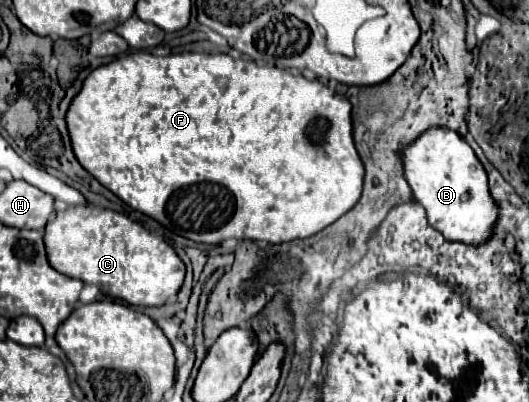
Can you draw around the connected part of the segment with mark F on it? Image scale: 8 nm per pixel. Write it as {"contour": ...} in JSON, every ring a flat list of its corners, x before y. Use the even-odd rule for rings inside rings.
{"contour":[[201,24,194,31,202,32,206,35,206,39,175,48,170,48,168,43,162,43,156,47,145,49,147,52,143,52,143,50,129,52,121,58,115,58,109,64,95,68,83,80,79,94,75,94,73,102,69,104,67,116,65,116,67,130,71,136,71,146,73,146,75,158,81,162,81,166,91,176,95,176,105,188,109,188,115,196,119,196,125,204,129,204,133,210,157,220,165,228,169,226,167,230,171,230,179,236,185,236,193,242,203,242,203,244,219,244,227,238,265,240,271,244,289,242,289,240,297,240,297,238,309,238,309,236,317,234,319,230,327,228,329,224,333,224,345,212,349,212,349,208,353,208,353,204,357,204,357,200,361,196,361,186,363,186,363,162,361,162,361,158,355,150,355,144,353,144,349,100,337,92,331,92,325,84,319,82,317,76,312,72,305,73,307,70,283,68,283,66,277,68,277,66,269,66,269,64,259,65,249,56,231,48,227,39,223,38,221,34,204,28]]}

